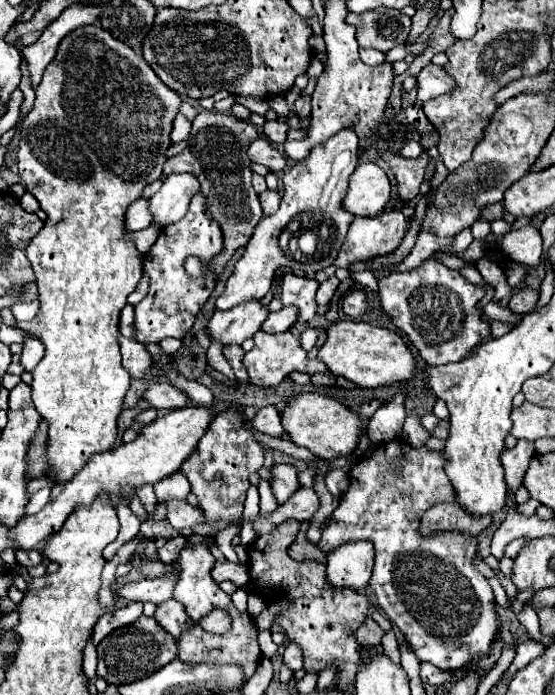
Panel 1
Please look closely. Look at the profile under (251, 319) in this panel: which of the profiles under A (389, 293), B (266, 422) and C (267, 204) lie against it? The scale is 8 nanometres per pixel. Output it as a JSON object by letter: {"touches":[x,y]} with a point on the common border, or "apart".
{"A":"apart","B":"apart","C":"apart"}

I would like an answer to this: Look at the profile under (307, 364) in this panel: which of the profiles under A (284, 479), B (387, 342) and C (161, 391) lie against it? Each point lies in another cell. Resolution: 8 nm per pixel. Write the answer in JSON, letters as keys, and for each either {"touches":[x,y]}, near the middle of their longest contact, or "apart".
{"A":"apart","B":{"touches":[325,365]},"C":"apart"}

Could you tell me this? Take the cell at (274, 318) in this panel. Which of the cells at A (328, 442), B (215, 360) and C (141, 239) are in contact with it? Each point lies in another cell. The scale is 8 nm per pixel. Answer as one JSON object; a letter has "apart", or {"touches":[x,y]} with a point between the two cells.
{"A":"apart","B":"apart","C":"apart"}

